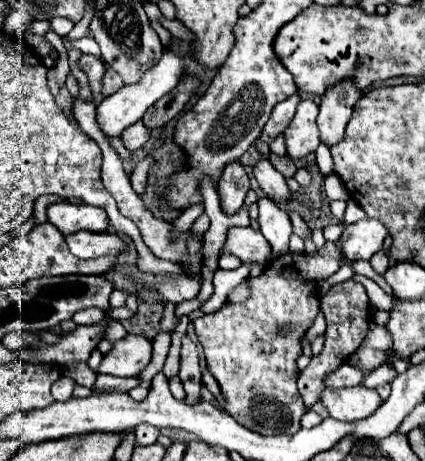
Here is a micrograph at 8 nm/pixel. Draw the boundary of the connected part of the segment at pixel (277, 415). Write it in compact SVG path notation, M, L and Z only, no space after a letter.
M327 241L323 249L313 253L283 253L265 265L257 279L249 279L249 299L245 303L225 303L217 313L195 319L195 333L203 345L207 369L217 379L225 397L225 411L235 415L237 423L259 431L261 435L297 433L301 429L301 417L307 413L305 403L297 391L297 357L301 355L301 339L313 325L319 313L317 285L329 279L343 265L343 257L334 242Z

